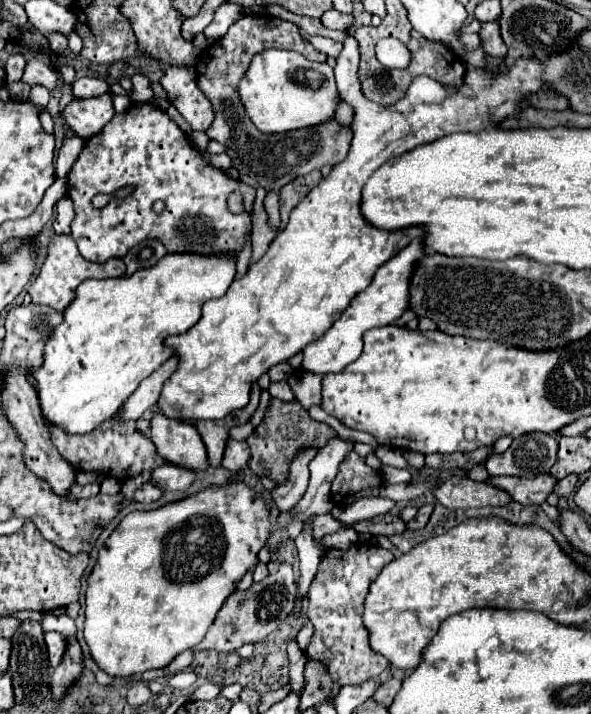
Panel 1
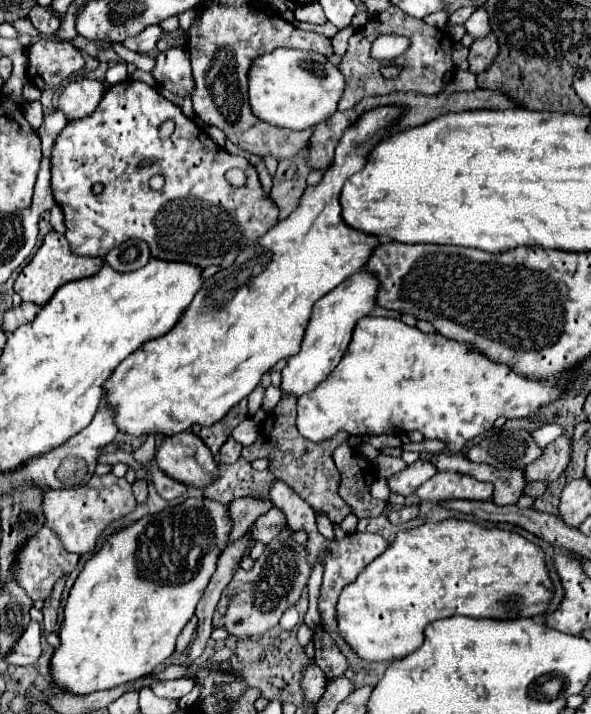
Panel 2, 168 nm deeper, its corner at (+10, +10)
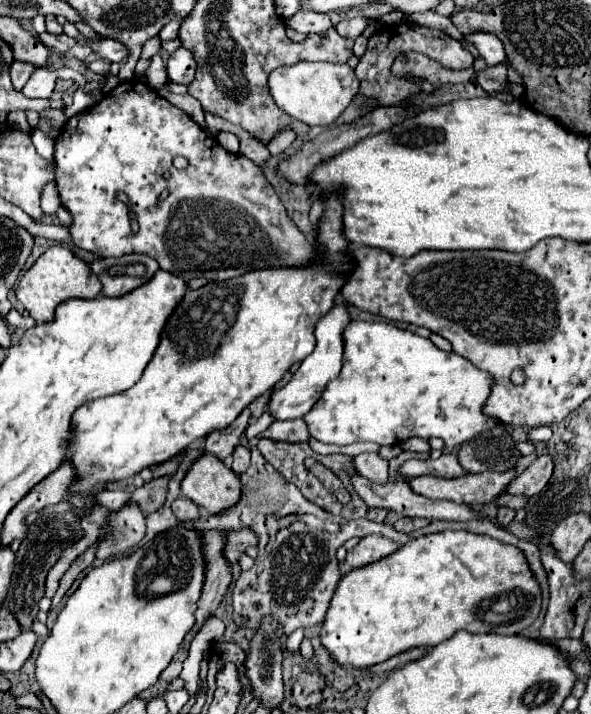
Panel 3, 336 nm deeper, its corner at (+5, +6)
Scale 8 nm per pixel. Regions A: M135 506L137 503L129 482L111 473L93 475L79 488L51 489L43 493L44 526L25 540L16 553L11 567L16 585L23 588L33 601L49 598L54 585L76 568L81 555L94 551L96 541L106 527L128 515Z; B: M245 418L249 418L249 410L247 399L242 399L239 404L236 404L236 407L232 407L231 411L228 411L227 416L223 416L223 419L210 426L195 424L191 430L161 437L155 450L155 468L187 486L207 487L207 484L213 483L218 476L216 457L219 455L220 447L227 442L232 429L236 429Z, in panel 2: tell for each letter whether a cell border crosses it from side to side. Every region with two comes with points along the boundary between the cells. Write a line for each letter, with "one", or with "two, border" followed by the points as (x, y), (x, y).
A: two, border (44, 525), (56, 534), (60, 543), (68, 551), (80, 555)
B: two, border (190, 430), (203, 443), (216, 456)

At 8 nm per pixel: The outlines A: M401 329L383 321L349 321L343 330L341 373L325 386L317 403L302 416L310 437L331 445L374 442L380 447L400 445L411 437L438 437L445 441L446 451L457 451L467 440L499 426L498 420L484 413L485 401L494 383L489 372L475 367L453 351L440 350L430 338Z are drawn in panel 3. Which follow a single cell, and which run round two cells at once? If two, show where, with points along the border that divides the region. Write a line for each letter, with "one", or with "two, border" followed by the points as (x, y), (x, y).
A: one

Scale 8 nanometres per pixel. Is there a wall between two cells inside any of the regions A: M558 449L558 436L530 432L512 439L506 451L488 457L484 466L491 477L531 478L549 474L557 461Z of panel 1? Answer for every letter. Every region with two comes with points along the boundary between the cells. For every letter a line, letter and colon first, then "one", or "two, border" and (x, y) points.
A: one

